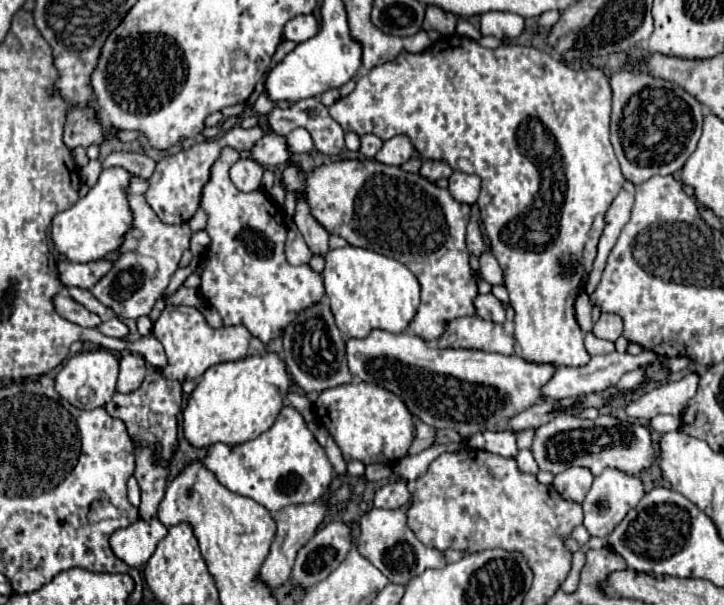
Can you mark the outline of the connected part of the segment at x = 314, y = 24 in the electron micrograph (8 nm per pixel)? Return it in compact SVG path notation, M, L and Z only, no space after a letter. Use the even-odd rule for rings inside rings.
M303 14L303 16L295 16L293 20L285 24L283 38L293 40L293 42L305 42L313 38L317 32L319 32L317 18L313 14Z

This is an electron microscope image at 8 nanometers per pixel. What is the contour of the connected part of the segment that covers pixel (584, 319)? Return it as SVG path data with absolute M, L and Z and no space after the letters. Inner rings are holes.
M581 292L575 300L575 318L577 318L577 324L581 326L583 332L591 332L591 328L593 328L591 310L593 310L593 304L591 304L589 296L585 292Z

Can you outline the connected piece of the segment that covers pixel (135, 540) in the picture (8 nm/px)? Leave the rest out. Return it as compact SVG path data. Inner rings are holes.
M137 520L135 524L113 532L111 550L117 558L133 568L141 568L149 556L155 552L155 546L161 538L167 536L167 528L157 520Z

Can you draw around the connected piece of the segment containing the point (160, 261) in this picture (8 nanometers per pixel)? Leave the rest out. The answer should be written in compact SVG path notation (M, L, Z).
M133 178L129 188L129 202L133 208L133 228L129 236L125 236L125 244L121 246L121 256L115 260L113 268L91 288L93 296L107 308L111 308L119 318L147 316L161 292L169 286L171 276L179 268L183 252L189 248L191 230L189 224L161 224L157 214L143 200L147 182L143 178Z

